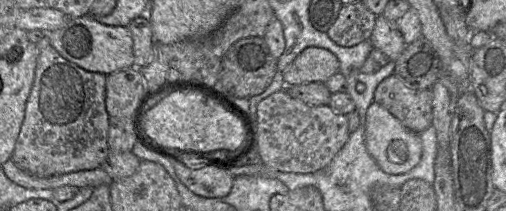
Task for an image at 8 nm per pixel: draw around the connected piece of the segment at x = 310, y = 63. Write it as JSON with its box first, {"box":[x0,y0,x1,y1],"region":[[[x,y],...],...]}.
{"box":[282,47,339,86],"region":[[[307,47],[282,74],[285,86],[293,86],[310,82],[325,83],[338,73],[339,69],[339,60],[331,51],[319,47]]]}

